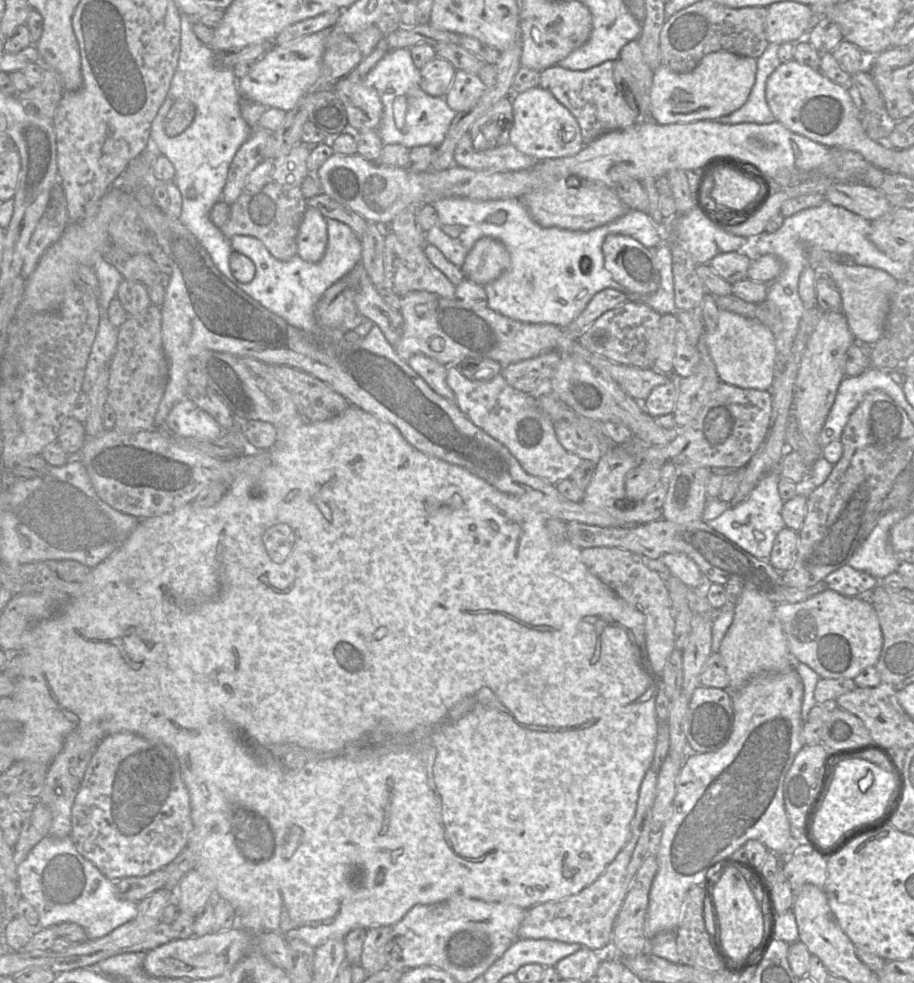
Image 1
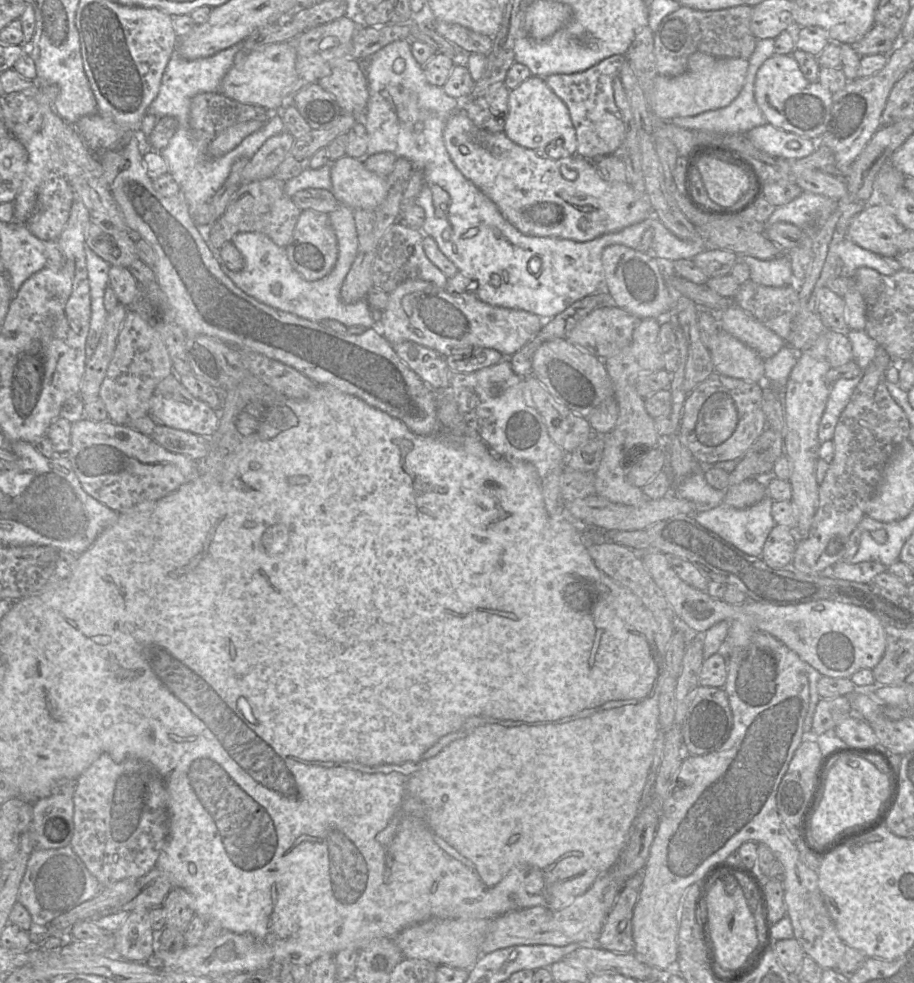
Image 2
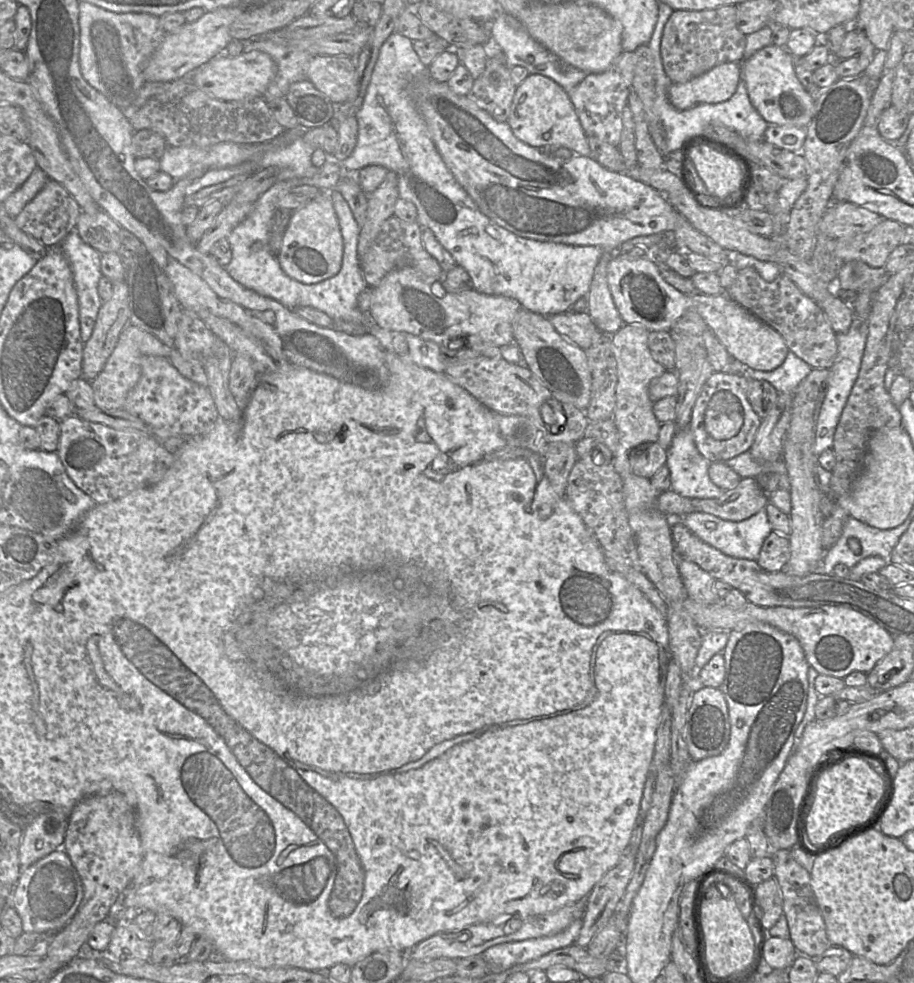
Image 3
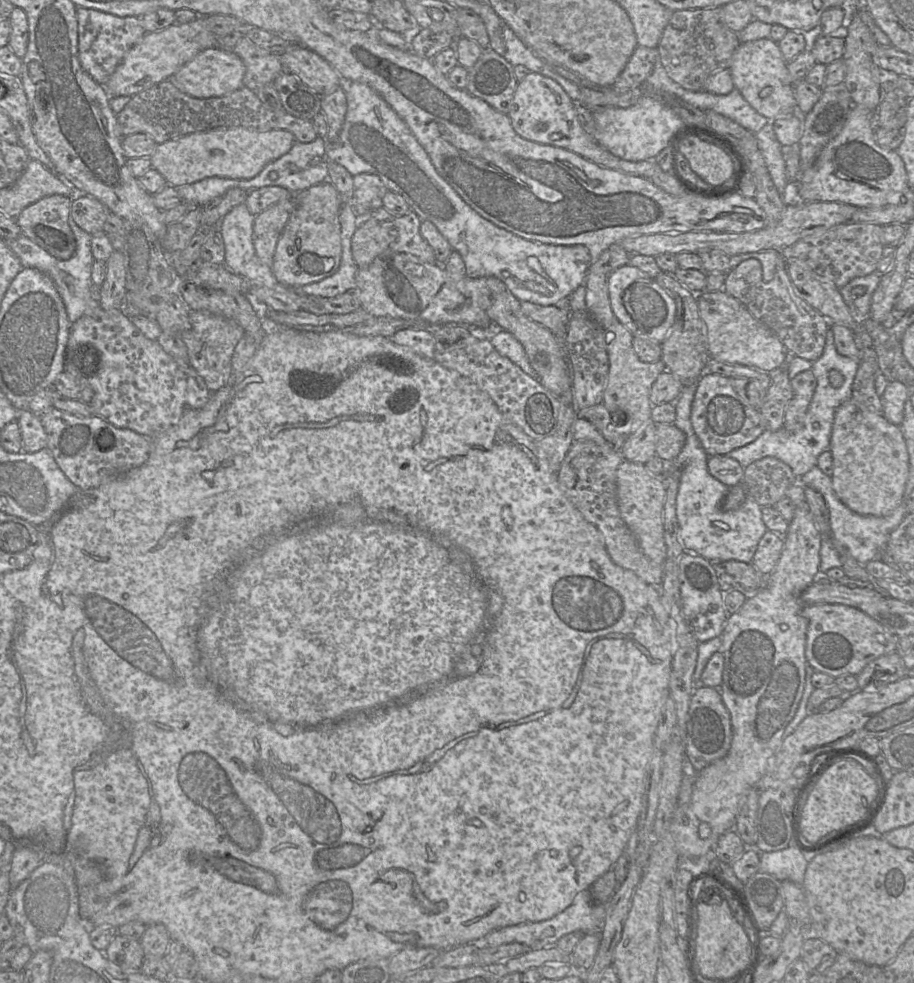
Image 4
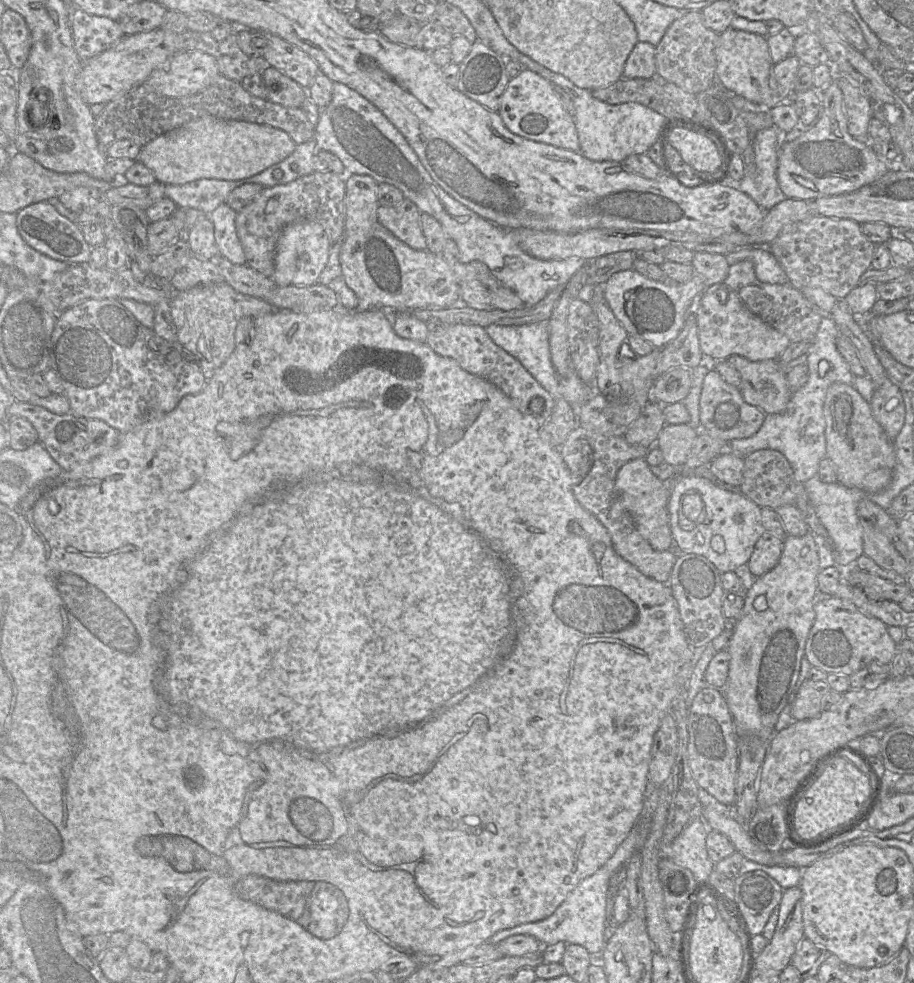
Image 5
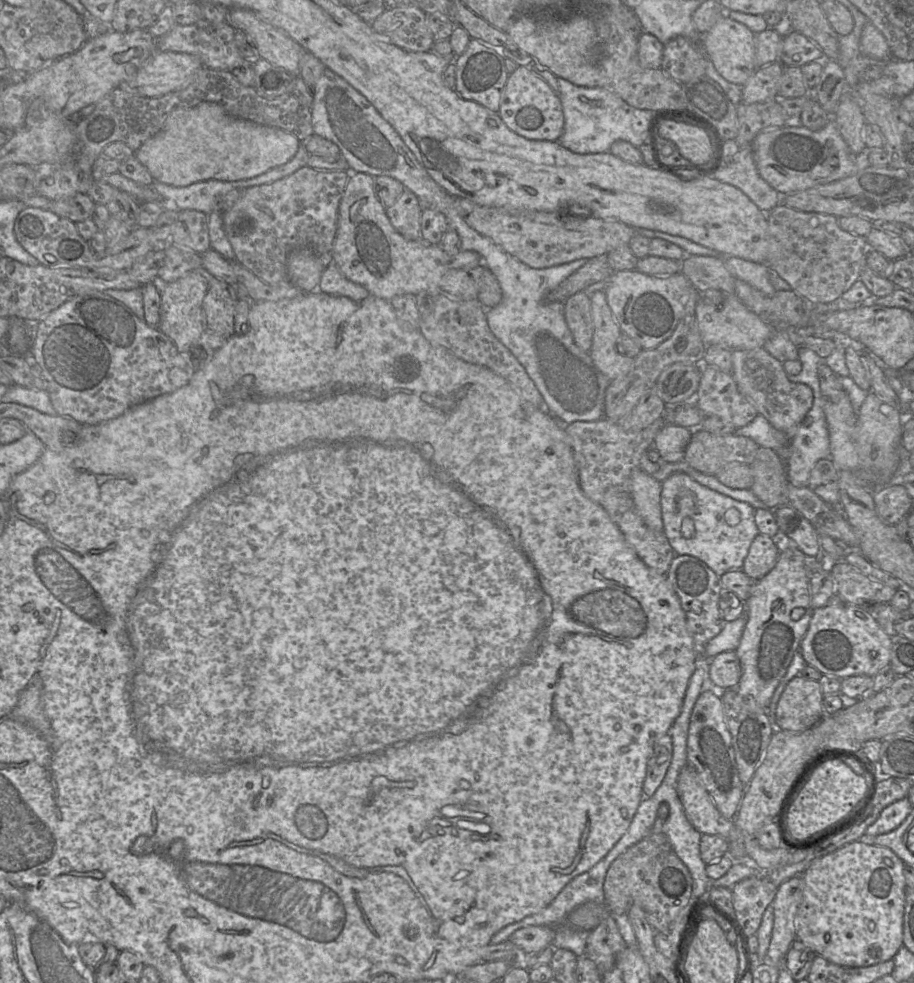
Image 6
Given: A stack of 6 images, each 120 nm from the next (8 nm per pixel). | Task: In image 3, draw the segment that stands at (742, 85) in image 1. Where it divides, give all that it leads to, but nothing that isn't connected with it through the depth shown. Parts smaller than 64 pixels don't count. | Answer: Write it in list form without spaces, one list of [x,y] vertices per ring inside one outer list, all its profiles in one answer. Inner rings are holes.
[[[741,62],[722,63],[685,83],[672,83],[668,98],[678,110],[701,103],[724,102],[735,93],[741,78]]]

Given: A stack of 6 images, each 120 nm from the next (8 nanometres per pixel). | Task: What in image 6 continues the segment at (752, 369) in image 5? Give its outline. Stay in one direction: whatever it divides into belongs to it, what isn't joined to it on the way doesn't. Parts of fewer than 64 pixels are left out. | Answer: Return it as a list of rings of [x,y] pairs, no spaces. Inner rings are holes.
[[[764,347],[750,350],[733,350],[732,375],[739,391],[755,406],[769,423],[792,439],[813,405],[813,392],[803,383],[789,380],[783,363]]]

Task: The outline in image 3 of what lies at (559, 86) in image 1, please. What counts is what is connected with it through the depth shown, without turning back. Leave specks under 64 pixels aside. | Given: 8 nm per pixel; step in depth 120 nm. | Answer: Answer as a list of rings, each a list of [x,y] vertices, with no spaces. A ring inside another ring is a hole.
[[[623,51],[606,71],[588,74],[577,86],[568,91],[587,137],[595,135],[613,146],[619,146],[623,130],[623,110],[632,91],[637,62],[638,56],[634,51]]]

